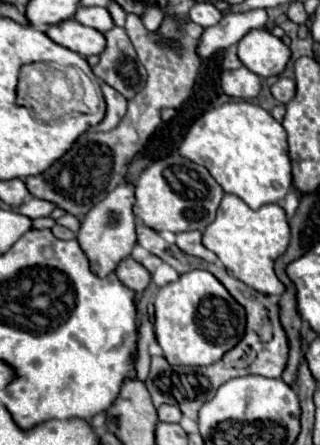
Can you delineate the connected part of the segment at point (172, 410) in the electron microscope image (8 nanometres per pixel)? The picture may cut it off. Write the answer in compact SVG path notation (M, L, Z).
M160 405L158 419L166 421L166 423L178 423L182 419L182 411L176 405Z

